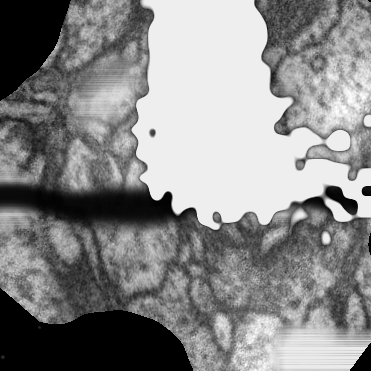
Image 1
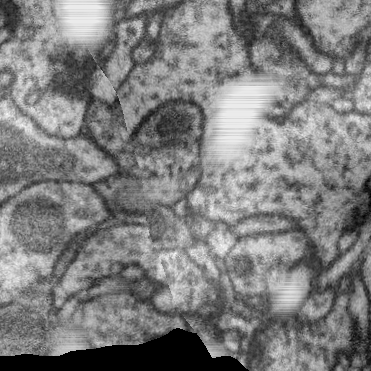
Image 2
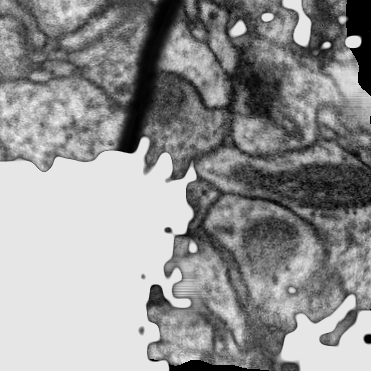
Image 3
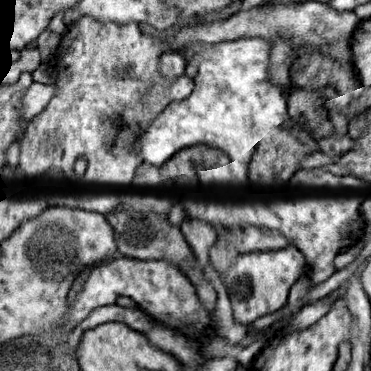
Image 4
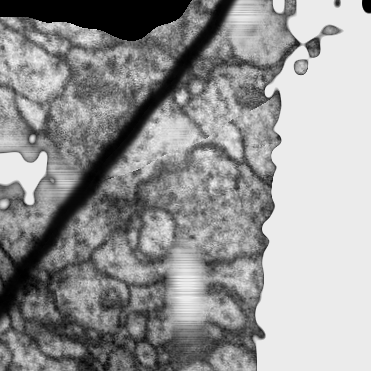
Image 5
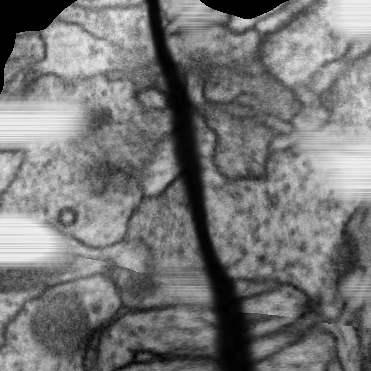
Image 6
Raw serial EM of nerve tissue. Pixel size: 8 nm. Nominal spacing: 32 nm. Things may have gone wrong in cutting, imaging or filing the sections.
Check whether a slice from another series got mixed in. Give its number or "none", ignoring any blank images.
none

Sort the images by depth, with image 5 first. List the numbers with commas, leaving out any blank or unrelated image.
5, 1, 6, 4, 2, 3

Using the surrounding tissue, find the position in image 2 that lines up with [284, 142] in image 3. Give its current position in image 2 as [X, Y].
[38, 112]

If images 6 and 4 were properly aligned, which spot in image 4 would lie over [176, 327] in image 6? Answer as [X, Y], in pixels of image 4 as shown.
[151, 281]

